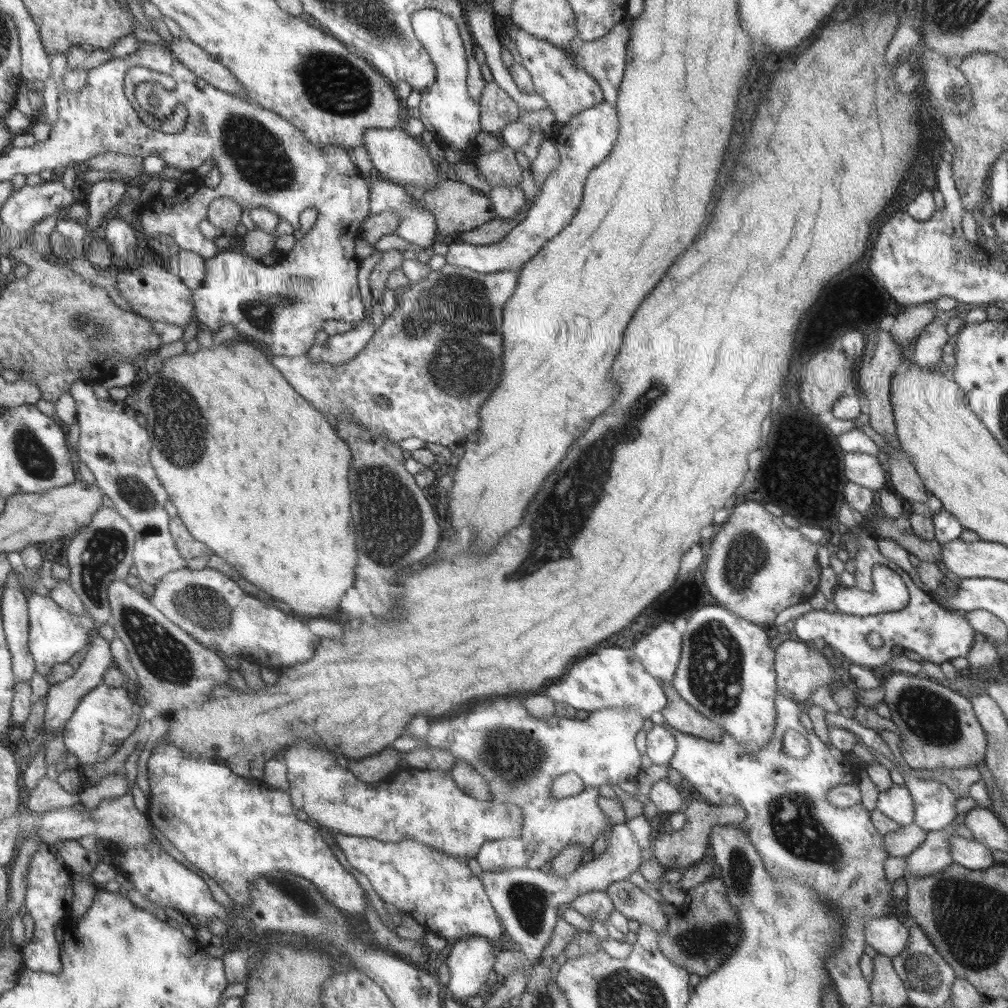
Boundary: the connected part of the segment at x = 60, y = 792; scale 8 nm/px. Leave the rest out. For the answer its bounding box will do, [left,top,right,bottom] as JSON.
[28,777,79,813]

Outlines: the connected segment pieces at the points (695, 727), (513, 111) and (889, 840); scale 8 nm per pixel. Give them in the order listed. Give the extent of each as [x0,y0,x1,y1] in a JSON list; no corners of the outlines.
[[662,682,723,740],[479,81,522,138],[884,822,927,857]]

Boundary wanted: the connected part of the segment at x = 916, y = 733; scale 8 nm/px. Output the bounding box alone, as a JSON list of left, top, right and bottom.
[882,672,988,770]

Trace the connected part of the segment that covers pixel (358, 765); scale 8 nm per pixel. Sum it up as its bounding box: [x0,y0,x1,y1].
[345,746,401,785]

